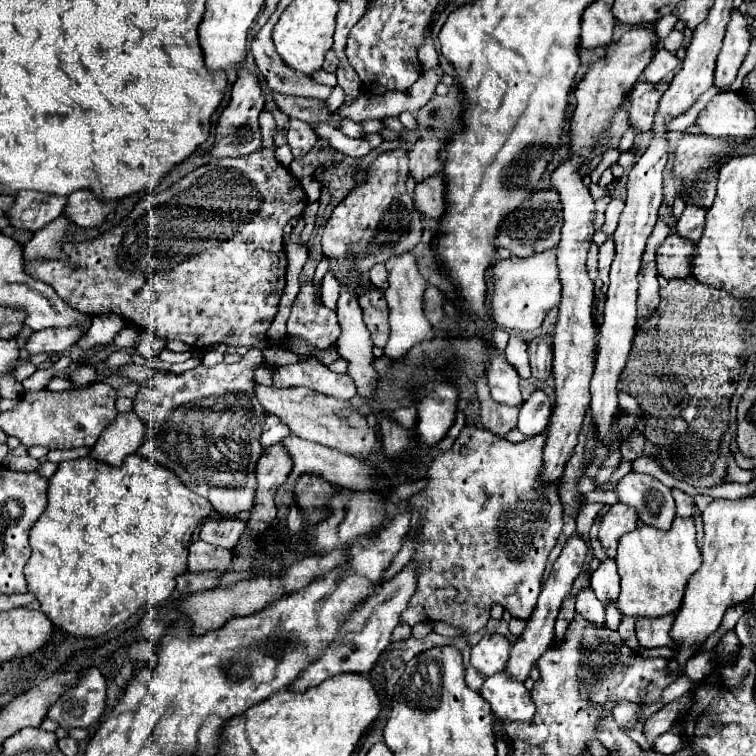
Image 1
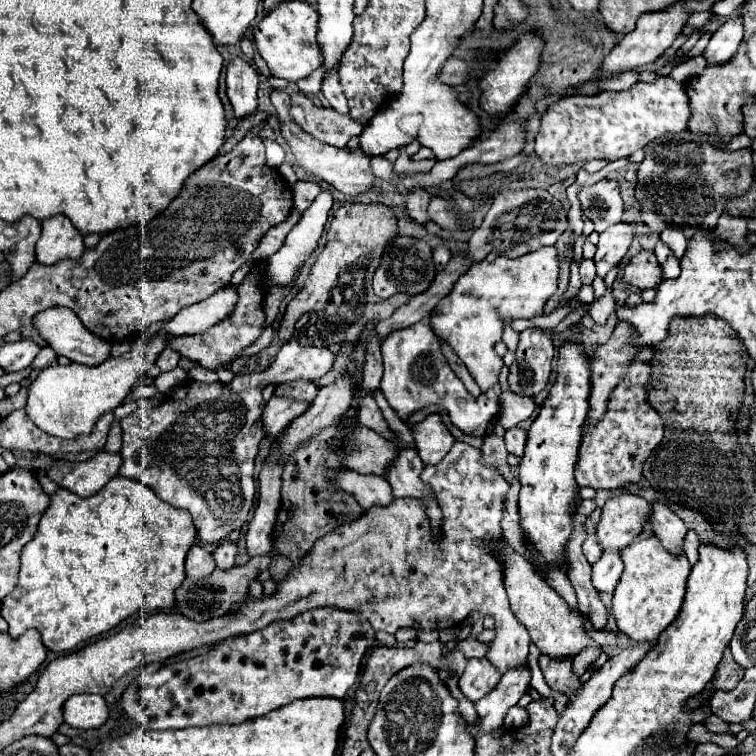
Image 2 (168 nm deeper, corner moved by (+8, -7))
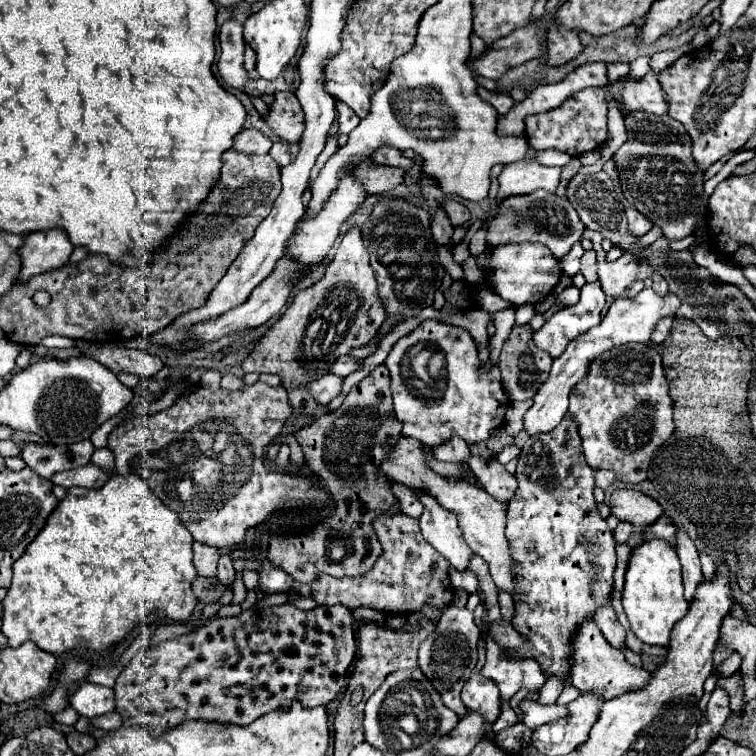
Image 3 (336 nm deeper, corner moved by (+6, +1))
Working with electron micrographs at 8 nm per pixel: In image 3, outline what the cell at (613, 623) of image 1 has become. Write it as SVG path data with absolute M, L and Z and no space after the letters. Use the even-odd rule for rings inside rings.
M548 677L545 684L538 692L538 702L544 705L556 703L564 688L562 684L564 684L566 680L567 678L559 679L558 677Z

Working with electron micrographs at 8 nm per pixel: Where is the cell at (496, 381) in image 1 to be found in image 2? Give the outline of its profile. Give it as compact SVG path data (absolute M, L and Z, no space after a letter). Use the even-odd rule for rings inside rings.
M541 247L517 259L497 257L493 263L479 261L461 275L453 291L439 301L437 315L431 319L431 325L467 365L481 391L499 383L499 373L505 363L497 361L493 347L501 341L503 327L511 325L515 319L541 317L545 301L557 289L557 273L559 263L555 247Z

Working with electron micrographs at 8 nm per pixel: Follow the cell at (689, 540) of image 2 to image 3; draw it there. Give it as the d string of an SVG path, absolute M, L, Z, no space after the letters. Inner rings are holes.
M699 552L702 572L707 580L711 580L716 572L716 564L704 552Z

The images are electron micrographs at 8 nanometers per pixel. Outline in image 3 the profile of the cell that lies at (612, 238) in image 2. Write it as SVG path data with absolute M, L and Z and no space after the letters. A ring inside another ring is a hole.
M629 207L625 213L627 213L629 233L641 237L641 235L645 235L653 227L653 223L649 223L649 219L645 215L641 215L637 209Z

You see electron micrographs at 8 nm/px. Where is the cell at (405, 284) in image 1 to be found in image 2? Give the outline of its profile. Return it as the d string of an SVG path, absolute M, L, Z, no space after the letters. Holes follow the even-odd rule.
M415 323L405 329L391 331L381 343L381 353L385 365L381 391L401 419L407 419L413 411L427 405L441 405L449 413L453 425L457 425L463 433L475 437L485 435L487 427L499 413L501 387L495 385L487 393L481 393L481 397L471 397L461 379L457 379L457 375L445 361L437 335L433 333L429 323Z

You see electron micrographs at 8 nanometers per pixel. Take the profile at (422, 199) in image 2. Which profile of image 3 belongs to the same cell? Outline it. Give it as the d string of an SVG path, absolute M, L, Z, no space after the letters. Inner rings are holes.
M443 209L435 211L433 221L431 221L431 231L433 231L435 243L449 245L449 239L451 239L451 233L453 233L453 225L449 223L449 219L447 219L447 215L445 215Z

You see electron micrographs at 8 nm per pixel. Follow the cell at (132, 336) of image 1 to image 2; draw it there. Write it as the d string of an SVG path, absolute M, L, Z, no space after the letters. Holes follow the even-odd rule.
M51 307L47 311L41 311L41 315L37 315L33 319L33 329L47 341L47 345L57 353L57 355L65 355L75 363L83 363L83 365L97 365L103 363L109 357L109 343L105 339L99 339L97 335L91 335L91 331L87 331L81 325L81 319L67 307Z

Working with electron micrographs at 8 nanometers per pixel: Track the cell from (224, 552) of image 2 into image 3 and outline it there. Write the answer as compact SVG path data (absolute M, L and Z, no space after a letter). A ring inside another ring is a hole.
M223 555L221 559L219 559L219 571L217 571L217 579L221 581L221 583L225 583L225 587L233 587L233 583L235 583L235 577L237 575L237 571L233 569L233 565L231 565L231 557L229 555Z

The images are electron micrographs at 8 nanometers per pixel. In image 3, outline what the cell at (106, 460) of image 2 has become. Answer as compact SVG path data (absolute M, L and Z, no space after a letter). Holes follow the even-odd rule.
M89 463L89 465L79 467L79 469L69 469L69 471L55 473L55 475L51 477L51 483L53 483L53 485L61 485L61 487L65 487L65 489L69 489L69 487L101 489L107 479L109 479L109 475L107 475L105 471L101 471L97 465Z

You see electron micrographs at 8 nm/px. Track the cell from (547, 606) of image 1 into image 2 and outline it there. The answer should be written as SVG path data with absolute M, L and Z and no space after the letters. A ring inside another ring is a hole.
M529 665L519 667L519 671L507 671L507 675L501 677L491 695L475 703L475 709L479 713L479 729L483 733L489 733L503 725L505 713L509 711L509 707L517 705L521 695L529 689L529 681L531 681Z

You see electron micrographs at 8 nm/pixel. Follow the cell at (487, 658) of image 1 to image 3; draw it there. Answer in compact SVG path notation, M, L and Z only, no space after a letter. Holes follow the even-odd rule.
M475 671L465 683L461 701L469 711L479 713L487 723L495 723L501 713L501 697L495 683L485 679L479 671Z

